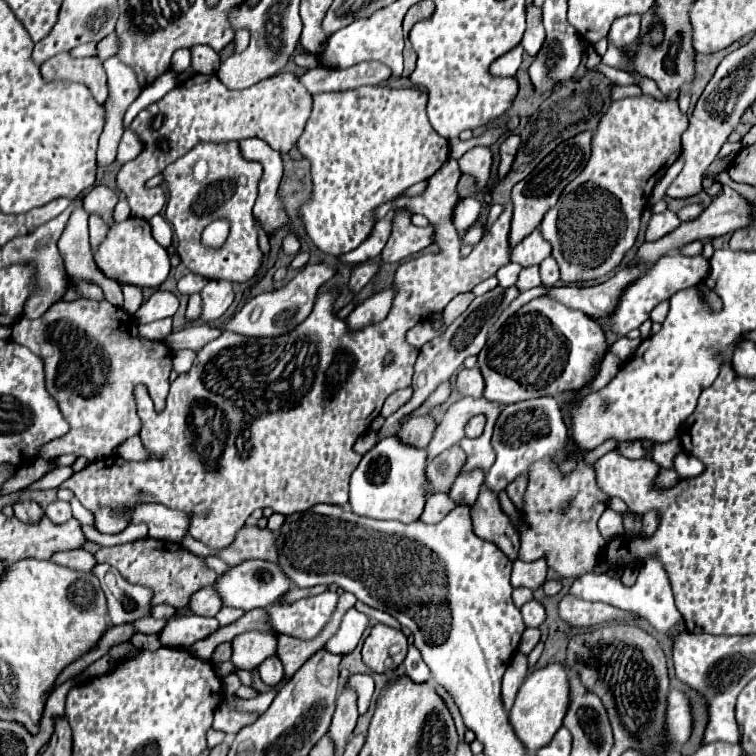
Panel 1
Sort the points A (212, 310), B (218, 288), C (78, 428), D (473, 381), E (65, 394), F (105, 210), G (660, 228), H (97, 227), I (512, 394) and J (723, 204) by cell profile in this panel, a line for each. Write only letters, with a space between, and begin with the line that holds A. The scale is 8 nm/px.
A B
C E
D
F
G
H
I
J

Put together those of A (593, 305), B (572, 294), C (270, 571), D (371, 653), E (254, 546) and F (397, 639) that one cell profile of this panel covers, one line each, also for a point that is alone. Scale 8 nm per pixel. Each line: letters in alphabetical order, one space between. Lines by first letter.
A B
C
D F
E

